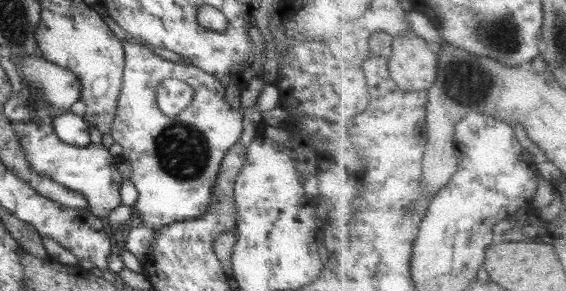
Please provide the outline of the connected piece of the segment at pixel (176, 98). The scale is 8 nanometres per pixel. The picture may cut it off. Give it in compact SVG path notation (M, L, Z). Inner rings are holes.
M167 78L156 85L156 102L166 116L180 114L193 99L192 88L184 81Z

